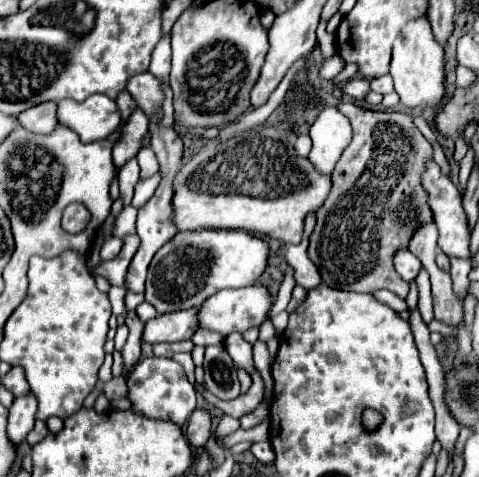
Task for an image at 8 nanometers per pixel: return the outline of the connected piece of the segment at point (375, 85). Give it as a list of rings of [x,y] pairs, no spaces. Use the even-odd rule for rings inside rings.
[[[390,75],[376,77],[376,79],[372,81],[372,91],[374,91],[374,93],[382,93],[382,95],[392,93],[392,91],[394,91],[394,87],[392,87],[392,77],[390,77]]]

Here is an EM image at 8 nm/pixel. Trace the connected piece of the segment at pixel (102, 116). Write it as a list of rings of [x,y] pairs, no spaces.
[[[92,95],[82,103],[62,99],[58,101],[56,115],[58,123],[72,127],[84,143],[106,139],[120,125],[116,103],[104,95]]]

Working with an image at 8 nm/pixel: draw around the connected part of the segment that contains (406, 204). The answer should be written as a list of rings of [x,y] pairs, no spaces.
[[[346,101],[338,103],[336,107],[342,115],[350,119],[352,141],[336,163],[330,195],[316,211],[318,223],[310,235],[308,257],[318,267],[322,281],[328,287],[358,293],[374,293],[378,289],[388,289],[404,299],[408,293],[408,283],[400,279],[392,259],[396,251],[408,247],[410,239],[420,227],[434,221],[432,209],[428,205],[428,191],[422,187],[422,173],[432,159],[432,145],[424,139],[424,135],[412,123],[412,117],[406,113],[366,111]]]

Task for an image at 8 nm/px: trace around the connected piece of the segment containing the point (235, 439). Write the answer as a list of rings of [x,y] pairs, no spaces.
[[[262,421],[260,425],[256,425],[256,427],[248,429],[248,431],[236,431],[232,435],[224,438],[215,437],[215,439],[221,440],[228,447],[232,447],[232,445],[236,445],[240,441],[268,441],[268,427],[270,427],[270,423],[268,421]]]

